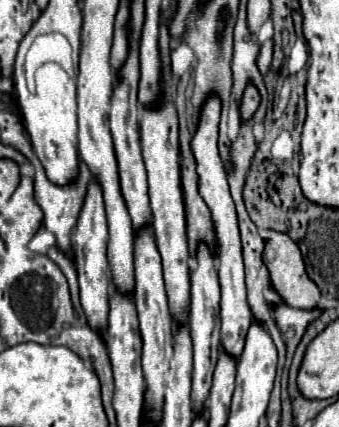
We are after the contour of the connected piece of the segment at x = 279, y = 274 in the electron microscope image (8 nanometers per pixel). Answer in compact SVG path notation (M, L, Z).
M273 234L275 258L267 264L271 284L291 308L313 310L319 304L321 292L307 276L299 246L287 234Z

